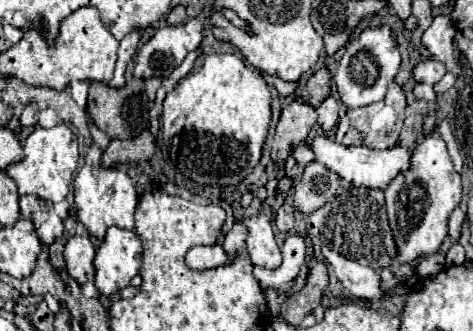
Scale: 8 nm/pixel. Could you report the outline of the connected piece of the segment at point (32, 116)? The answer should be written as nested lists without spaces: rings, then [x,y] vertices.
[[[30,102],[30,104],[24,108],[24,112],[22,112],[22,116],[20,116],[20,122],[22,122],[22,126],[36,126],[36,124],[38,124],[38,104]]]

